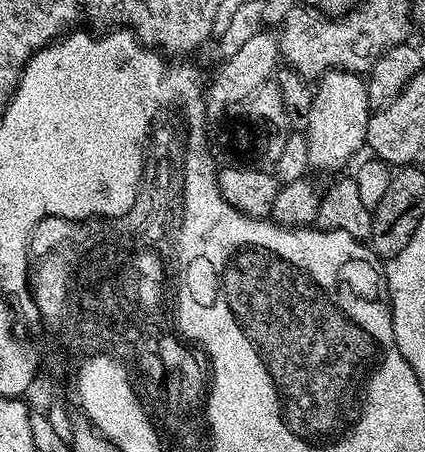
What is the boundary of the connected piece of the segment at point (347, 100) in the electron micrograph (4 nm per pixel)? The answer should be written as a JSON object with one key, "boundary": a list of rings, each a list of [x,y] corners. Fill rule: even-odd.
{"boundary":[[[326,72],[313,88],[311,114],[303,133],[307,142],[309,168],[314,172],[337,172],[360,148],[366,147],[367,122],[371,115],[366,81],[358,73]]]}

